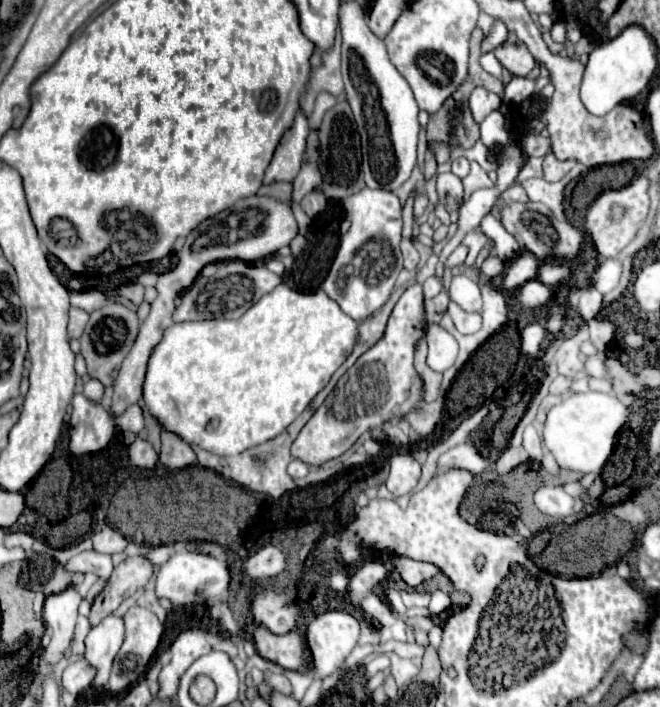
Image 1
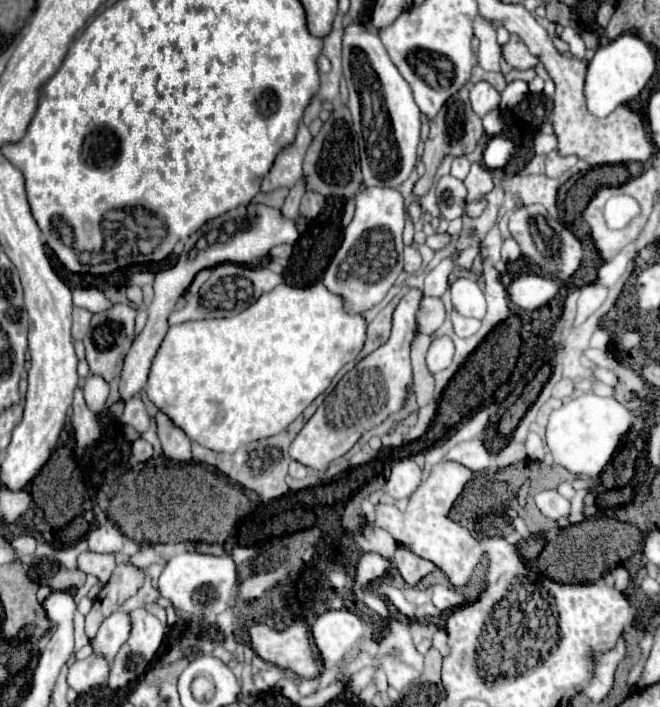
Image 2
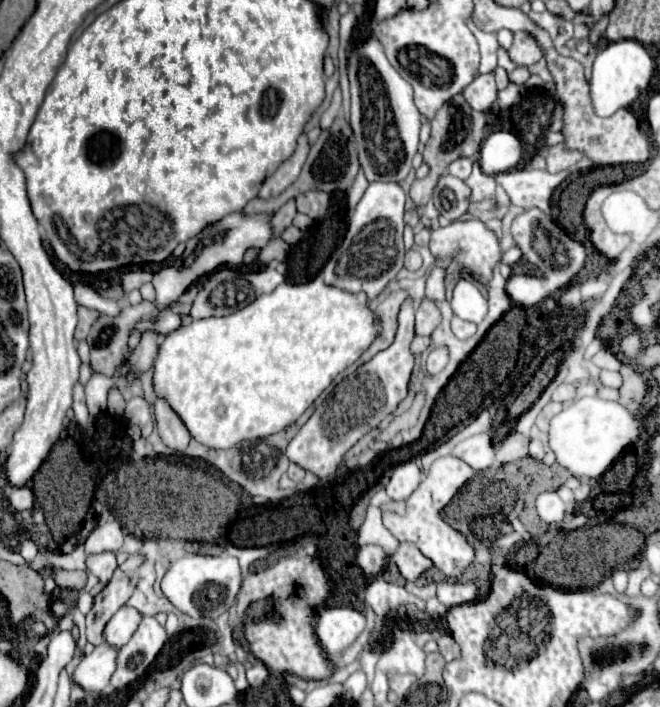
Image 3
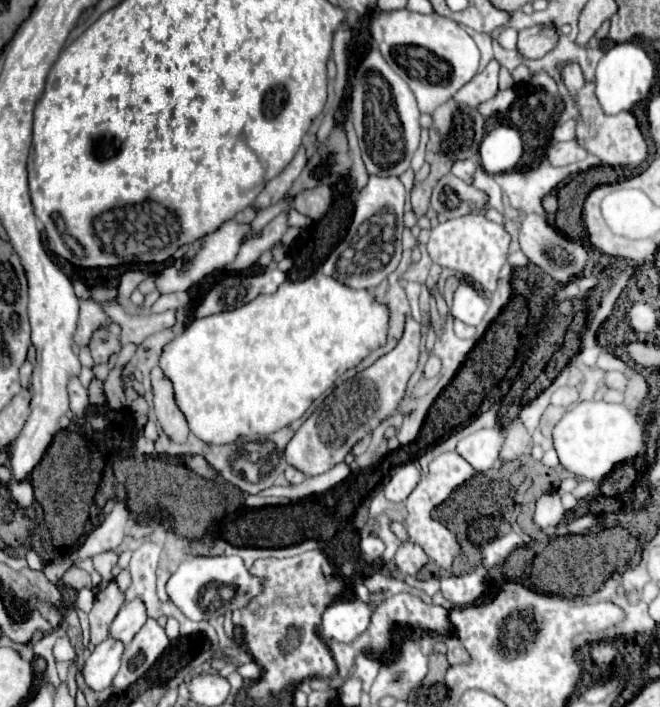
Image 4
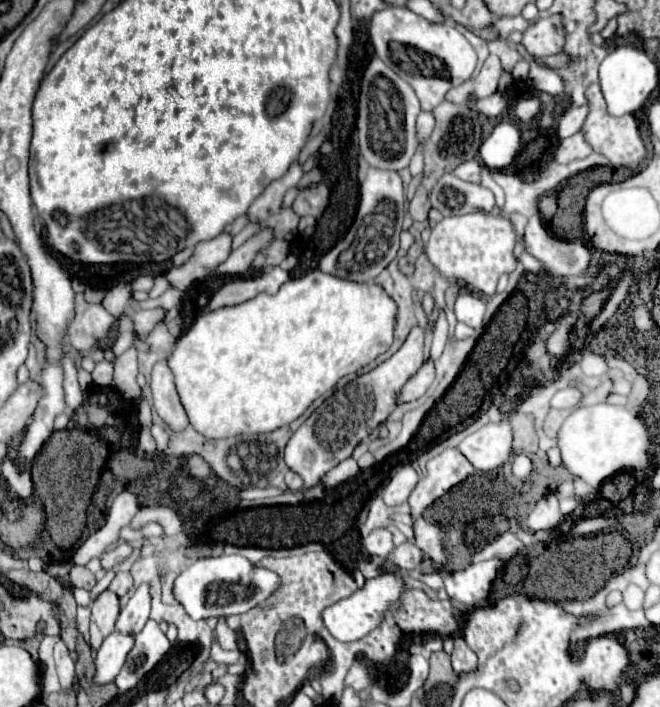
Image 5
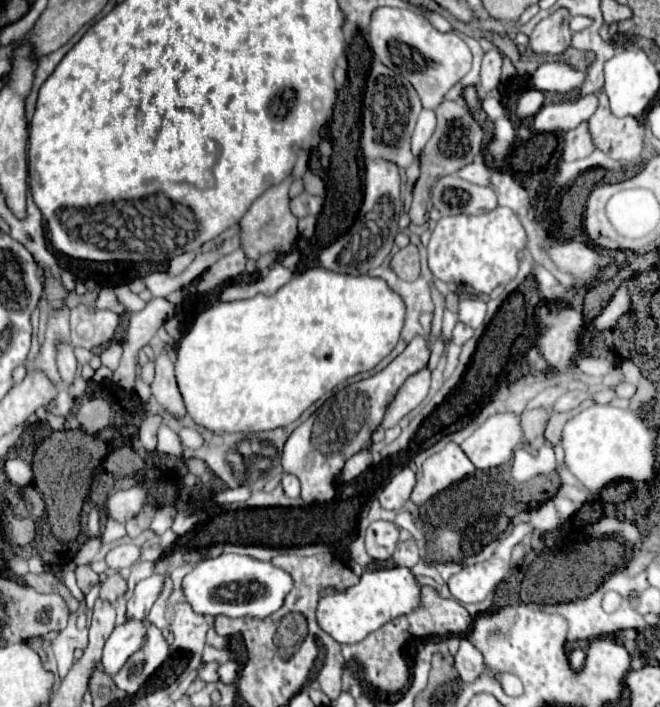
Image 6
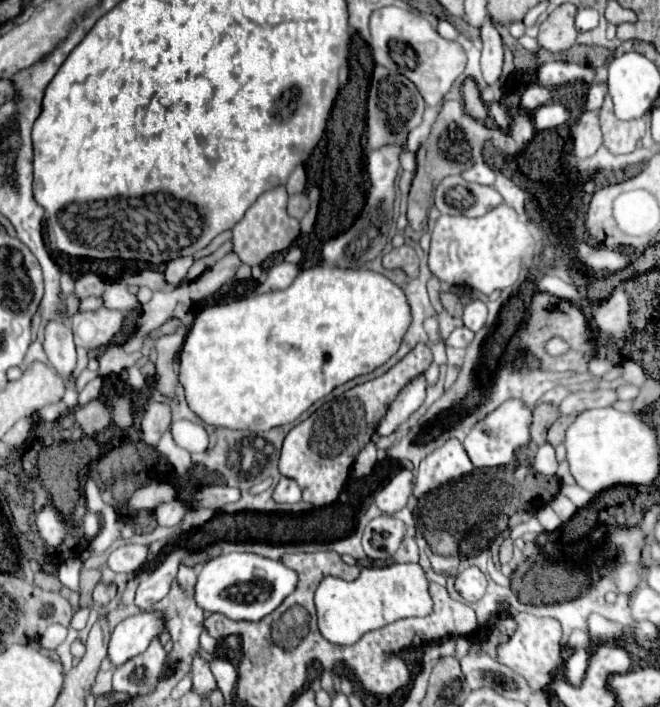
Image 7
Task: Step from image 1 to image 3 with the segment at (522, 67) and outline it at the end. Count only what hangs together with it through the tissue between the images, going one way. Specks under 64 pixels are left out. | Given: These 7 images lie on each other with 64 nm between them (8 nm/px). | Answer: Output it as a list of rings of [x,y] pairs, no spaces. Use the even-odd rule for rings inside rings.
[[[516,32],[514,42],[508,50],[508,56],[518,66],[530,66],[542,58],[542,52],[540,48],[536,48],[536,42],[532,36],[528,36],[526,32]]]

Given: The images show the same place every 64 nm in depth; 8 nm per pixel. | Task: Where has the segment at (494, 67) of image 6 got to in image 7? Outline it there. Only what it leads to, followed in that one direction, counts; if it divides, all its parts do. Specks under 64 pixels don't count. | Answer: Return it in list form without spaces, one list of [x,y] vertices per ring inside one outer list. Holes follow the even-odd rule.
[[[490,18],[482,24],[482,76],[486,80],[488,86],[492,86],[494,82],[498,82],[500,72],[502,72],[502,38],[498,34],[498,30],[492,26]]]

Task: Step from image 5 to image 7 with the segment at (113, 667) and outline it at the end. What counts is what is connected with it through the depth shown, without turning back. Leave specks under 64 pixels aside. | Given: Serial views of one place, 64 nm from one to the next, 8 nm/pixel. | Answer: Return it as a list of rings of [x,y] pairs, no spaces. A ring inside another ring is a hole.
[[[140,612],[136,616],[126,618],[120,622],[110,638],[108,644],[108,660],[112,666],[120,666],[132,656],[144,652],[152,638],[160,636],[162,628],[162,614],[160,612]]]

